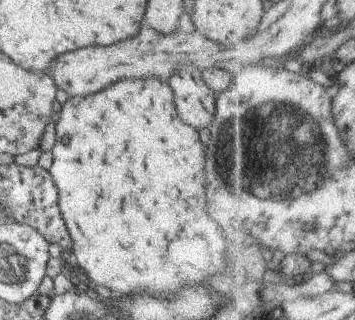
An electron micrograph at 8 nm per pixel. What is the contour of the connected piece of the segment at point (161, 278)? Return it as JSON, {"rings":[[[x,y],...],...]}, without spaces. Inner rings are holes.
{"rings":[[[190,64],[180,66],[168,82],[157,76],[117,80],[92,96],[69,97],[57,107],[56,142],[49,171],[59,192],[62,218],[72,236],[72,264],[84,270],[93,286],[106,287],[117,298],[132,296],[136,290],[172,296],[182,284],[204,284],[208,276],[224,270],[224,234],[204,210],[206,156],[194,130],[212,124],[214,108],[214,91],[204,82],[202,71]]]}

